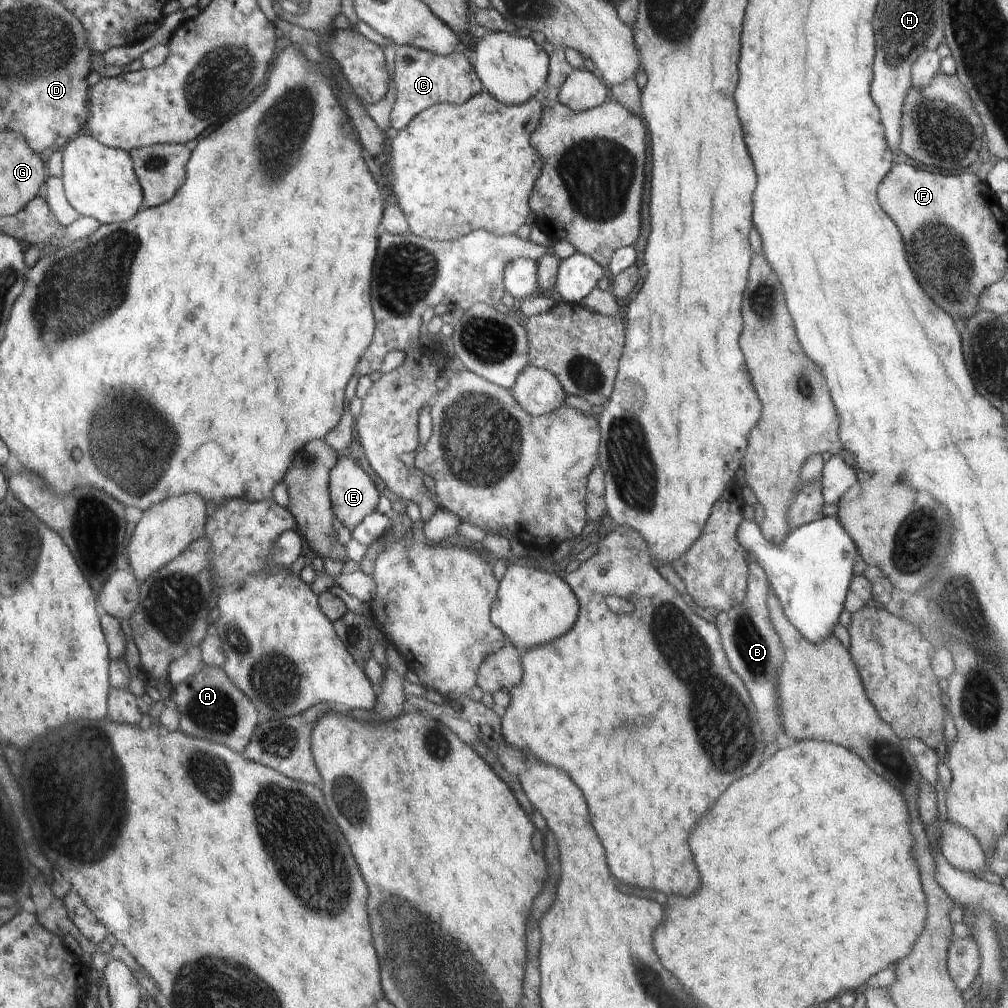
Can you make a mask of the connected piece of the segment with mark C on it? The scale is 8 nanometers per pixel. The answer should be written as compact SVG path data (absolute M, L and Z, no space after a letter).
M410 44L396 45L394 68L396 69L394 81L396 82L396 99L390 113L391 131L397 133L410 124L422 110L441 103L464 104L472 96L483 92L474 66L466 57L465 49L459 49L453 54L438 56L426 50L420 50Z

